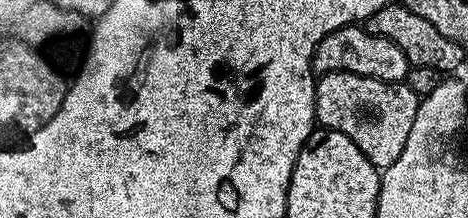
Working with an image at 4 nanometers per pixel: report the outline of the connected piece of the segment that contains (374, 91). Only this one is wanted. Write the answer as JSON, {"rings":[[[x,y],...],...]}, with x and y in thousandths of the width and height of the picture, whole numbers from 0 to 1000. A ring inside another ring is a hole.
{"rings":[[[688,335],[675,358],[673,528],[675,569],[697,592],[733,601],[784,729],[810,780],[823,780],[861,711],[861,674],[870,674],[870,619],[878,619],[878,564],[887,564],[887,509],[895,440],[872,404],[865,381],[812,372],[791,353],[769,353],[756,335]]]}

